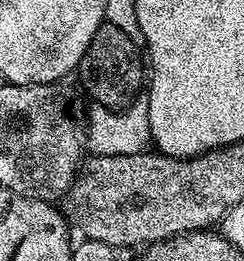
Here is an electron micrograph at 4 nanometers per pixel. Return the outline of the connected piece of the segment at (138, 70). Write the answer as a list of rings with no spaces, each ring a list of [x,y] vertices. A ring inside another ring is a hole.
[[[105,24],[98,28],[98,32],[94,32],[94,40],[90,40],[90,48],[86,48],[80,61],[78,75],[81,84],[88,89],[87,97],[92,97],[95,105],[120,112],[136,101],[146,82],[146,66],[140,63],[136,55],[136,45],[137,39],[116,26]]]

